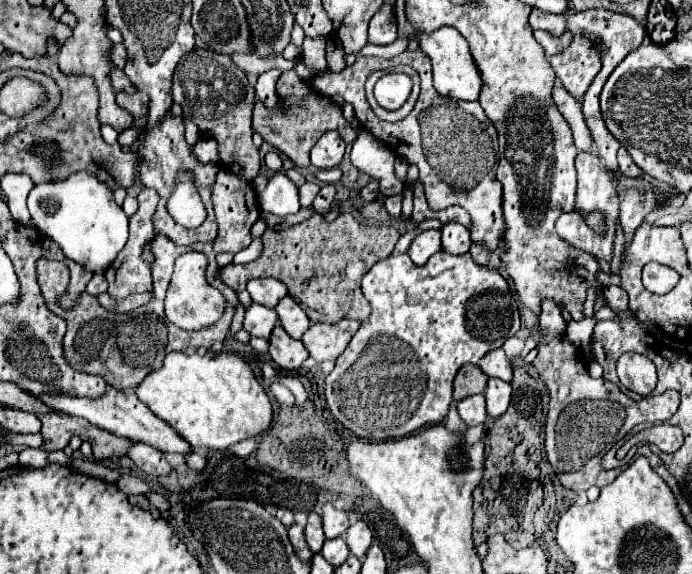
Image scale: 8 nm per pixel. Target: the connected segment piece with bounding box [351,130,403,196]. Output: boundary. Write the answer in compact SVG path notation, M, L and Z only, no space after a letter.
M361 130L359 136L355 138L353 148L351 148L351 162L359 172L367 174L369 178L381 180L383 196L401 194L403 182L399 182L393 174L395 154L387 148L385 142L381 142L371 132Z

